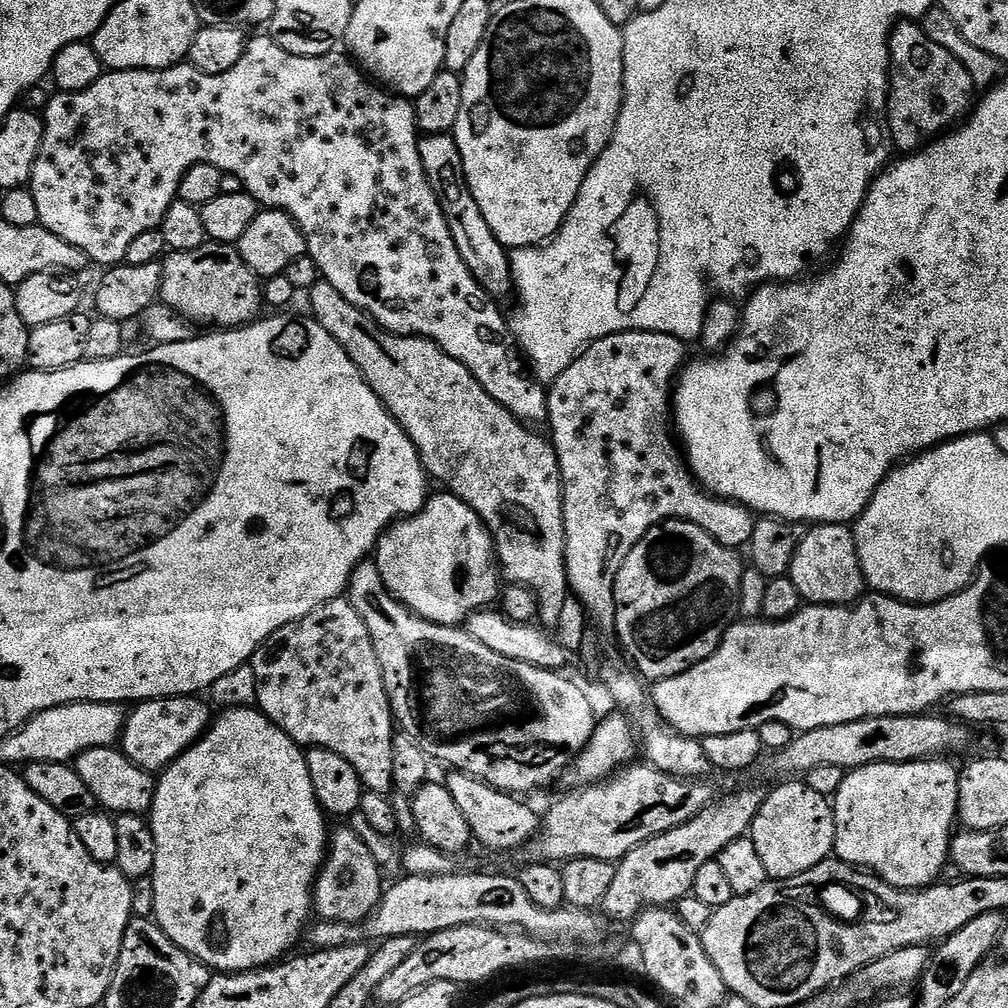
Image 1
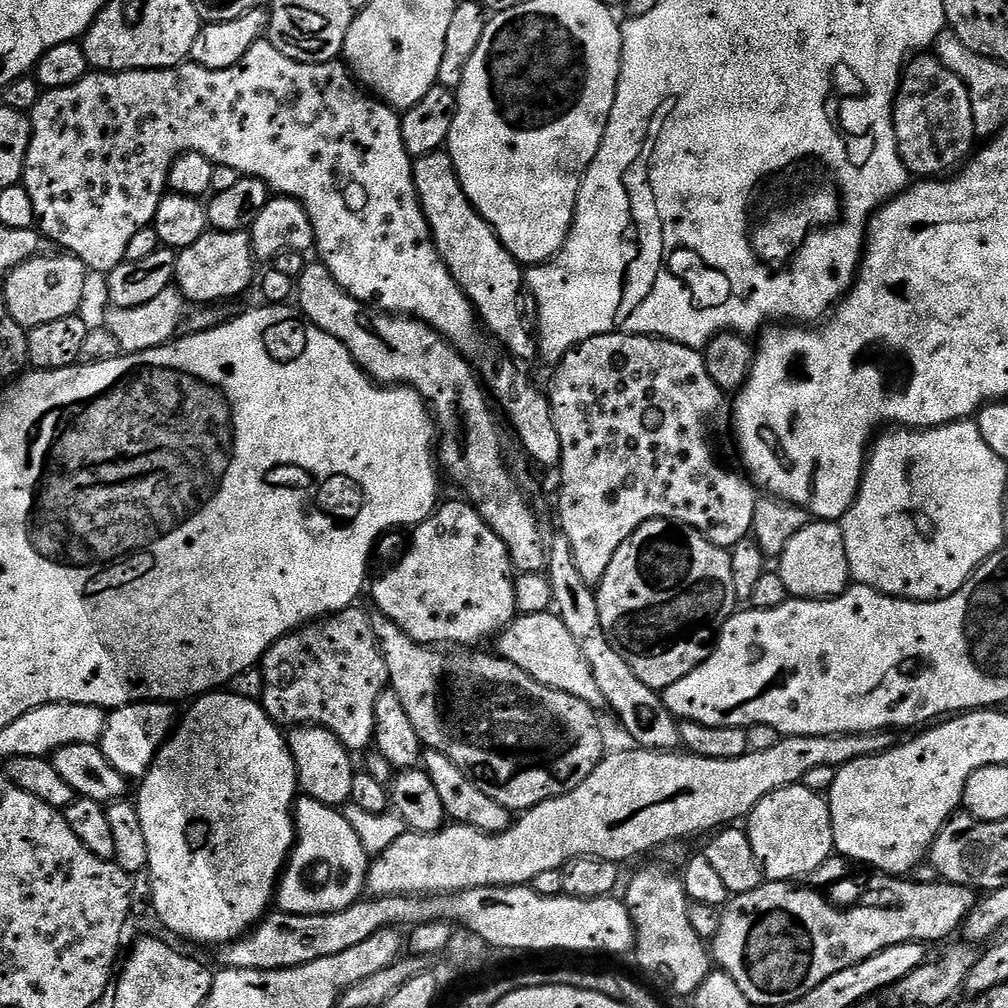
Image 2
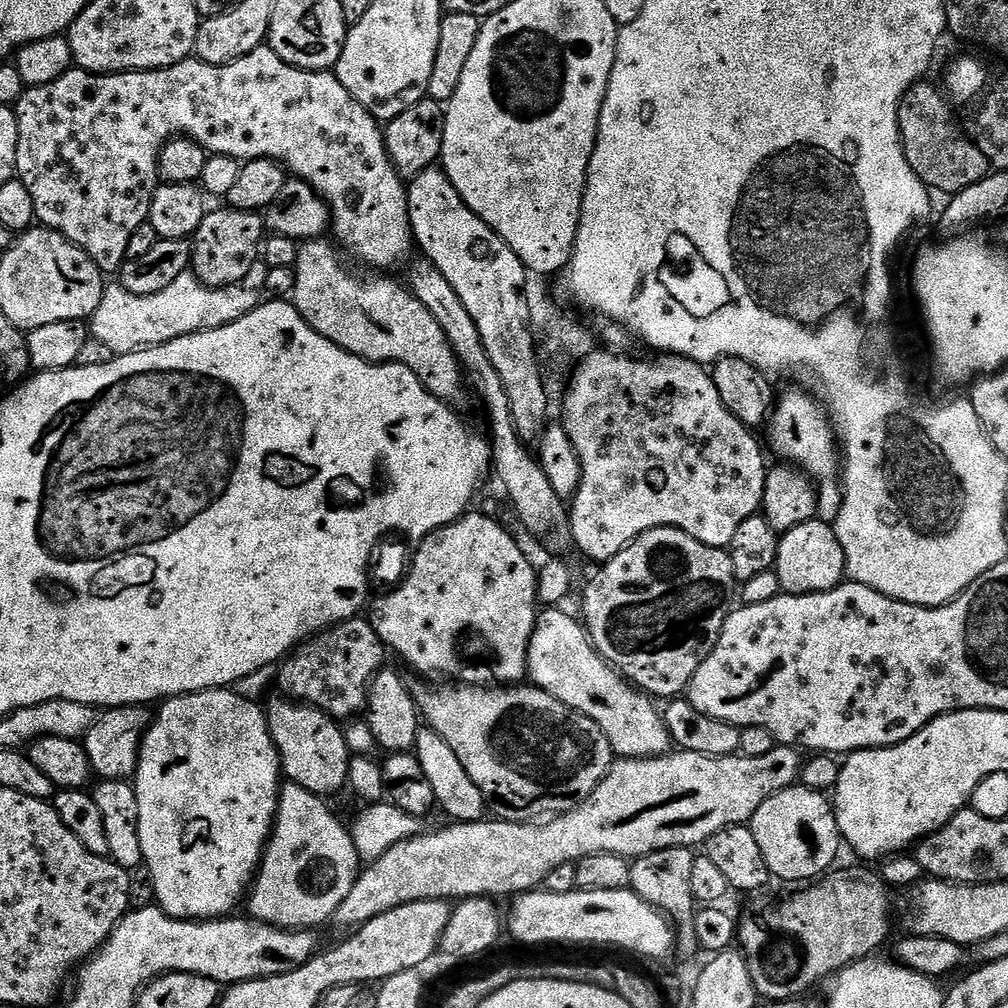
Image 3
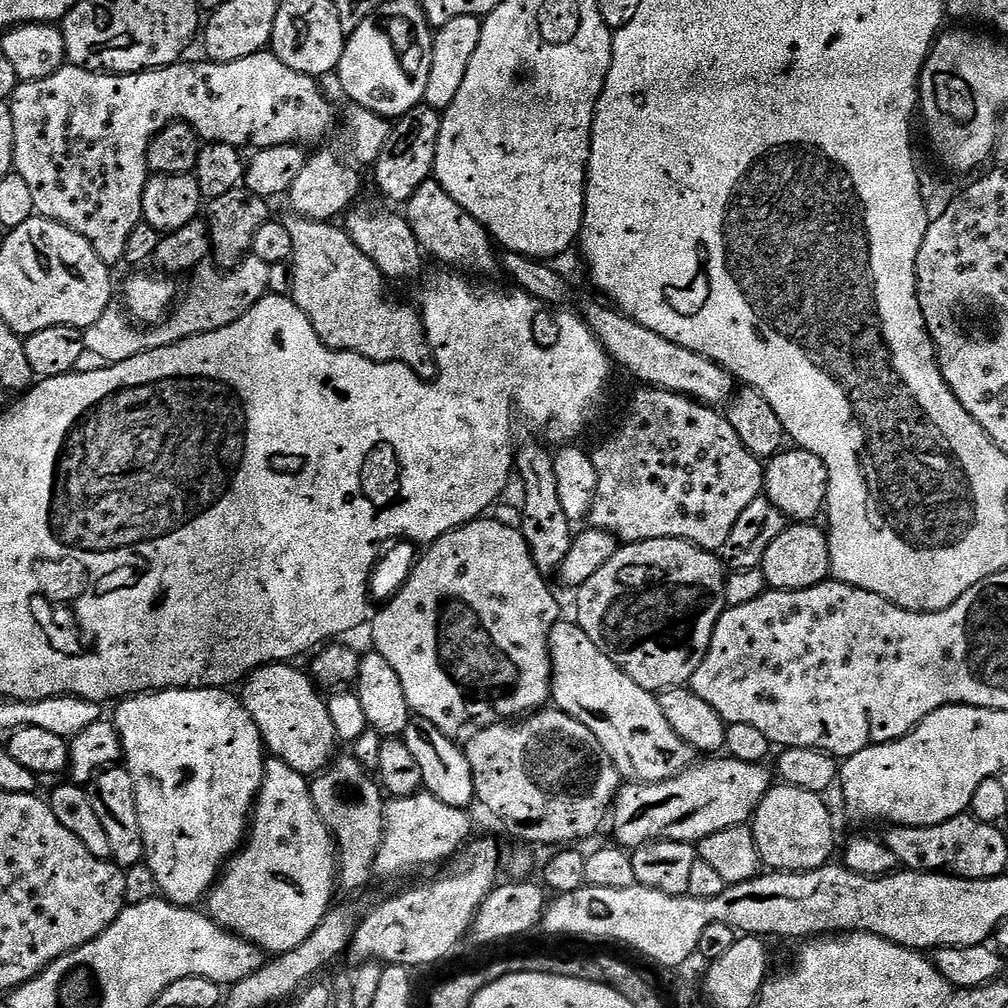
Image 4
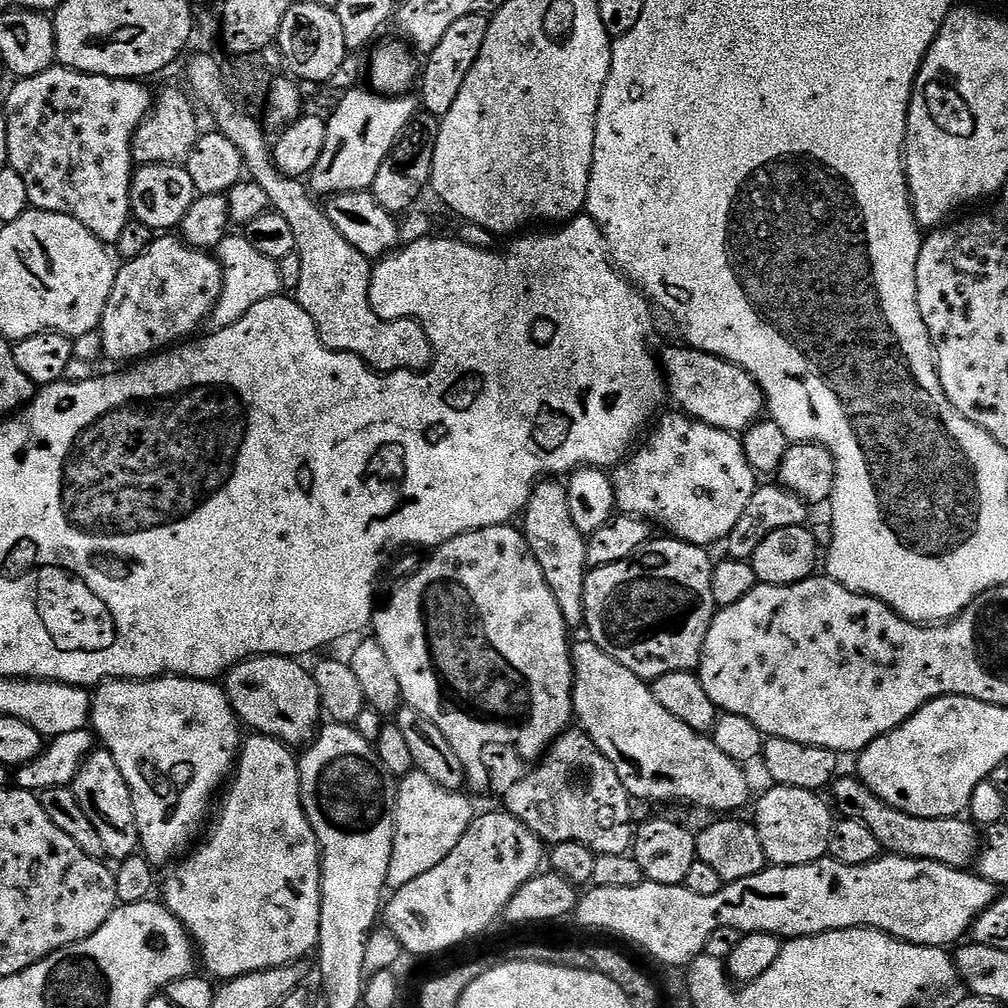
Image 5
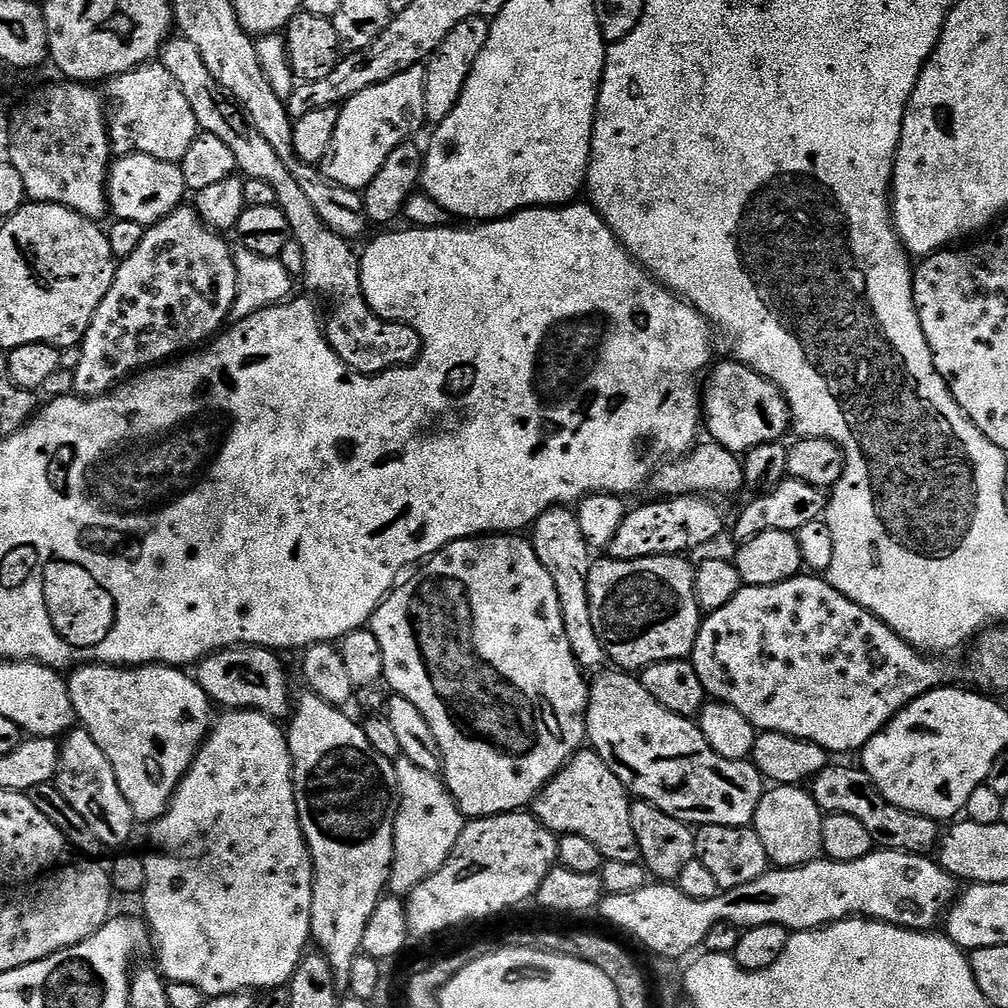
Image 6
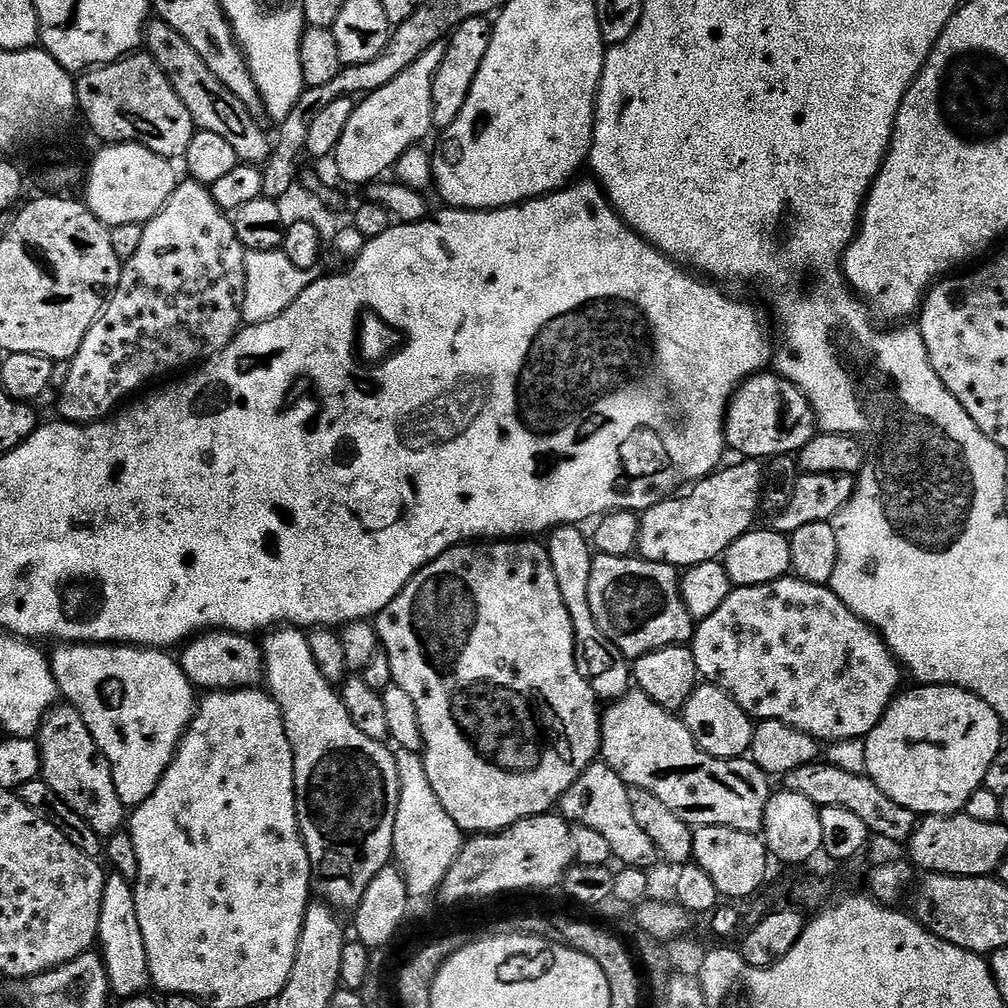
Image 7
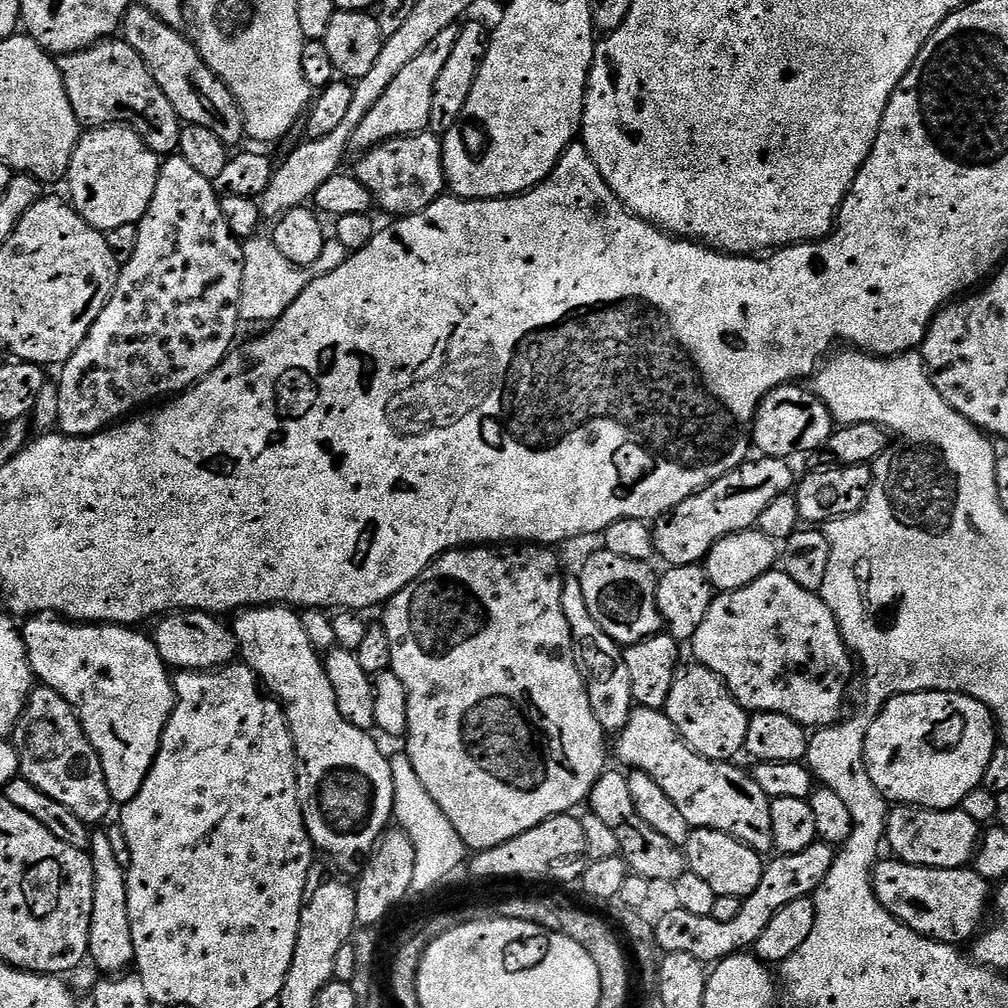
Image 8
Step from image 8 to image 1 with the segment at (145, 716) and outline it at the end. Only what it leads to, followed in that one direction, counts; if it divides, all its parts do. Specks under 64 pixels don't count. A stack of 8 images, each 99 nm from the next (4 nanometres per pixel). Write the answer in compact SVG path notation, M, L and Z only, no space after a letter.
M255 707L229 708L221 711L219 715L213 719L212 723L208 725L208 731L200 737L199 742L188 747L173 764L168 765L163 772L159 773L156 782L156 793L154 794L154 802L152 803L152 811L150 813L150 823L152 826L152 833L154 834L154 846L156 847L156 853L154 854L154 870L151 875L154 886L153 910L155 923L160 925L160 929L162 929L162 931L164 931L182 951L189 952L189 954L200 961L200 963L208 965L209 969L215 970L220 974L250 972L257 968L266 968L277 962L283 961L285 957L293 951L291 948L294 947L299 940L301 943L302 937L305 935L306 929L310 924L308 915L311 917L314 912L314 889L316 886L316 878L319 876L321 868L324 867L324 858L328 855L330 847L330 827L328 828L327 822L329 823L326 819L326 813L324 809L321 808L318 798L314 794L314 782L310 782L310 766L308 765L308 757L305 749L301 747L301 745L294 743L277 724L270 722L270 718L266 718L264 713L257 710Z

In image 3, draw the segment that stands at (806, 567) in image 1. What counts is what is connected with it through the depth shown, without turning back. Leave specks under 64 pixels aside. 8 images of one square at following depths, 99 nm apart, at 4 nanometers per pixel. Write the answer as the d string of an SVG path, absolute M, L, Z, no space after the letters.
M817 518L780 536L775 569L781 593L789 596L805 596L815 592L829 592L845 583L844 551L838 542L836 529Z

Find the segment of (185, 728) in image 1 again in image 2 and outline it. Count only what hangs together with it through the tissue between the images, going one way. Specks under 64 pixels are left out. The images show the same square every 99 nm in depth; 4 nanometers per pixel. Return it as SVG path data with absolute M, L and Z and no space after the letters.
M141 700L139 704L127 704L111 709L107 713L108 721L98 741L106 762L118 770L129 782L139 782L150 770L158 750L172 735L177 723L178 712L171 703L163 700Z

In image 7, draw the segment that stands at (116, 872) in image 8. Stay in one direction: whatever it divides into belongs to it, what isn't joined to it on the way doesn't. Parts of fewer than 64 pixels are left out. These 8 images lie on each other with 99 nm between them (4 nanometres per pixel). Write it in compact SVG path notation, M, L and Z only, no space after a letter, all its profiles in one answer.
M117 874L109 875L104 881L102 910L98 922L98 952L104 961L104 969L108 975L108 987L113 997L120 996L119 999L125 1001L135 996L143 996L149 991L147 989L150 988L148 955L146 954L146 942L142 942L142 926L138 926L136 894L130 881Z

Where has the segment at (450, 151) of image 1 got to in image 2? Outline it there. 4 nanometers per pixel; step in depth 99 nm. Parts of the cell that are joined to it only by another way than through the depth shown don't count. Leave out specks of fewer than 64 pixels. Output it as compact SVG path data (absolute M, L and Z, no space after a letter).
M441 150L415 157L412 169L414 170L414 186L418 190L420 205L428 219L436 249L446 262L453 278L460 283L462 290L476 307L476 314L481 325L497 344L503 344L517 360L529 362L528 360L537 359L538 336L534 331L533 321L532 324L528 321L530 296L526 291L525 269L512 257L510 250L502 246L502 242L496 237L496 232L476 212L476 207L470 202L470 198L466 198L462 190L462 182L454 170L454 162L449 158L447 151Z

